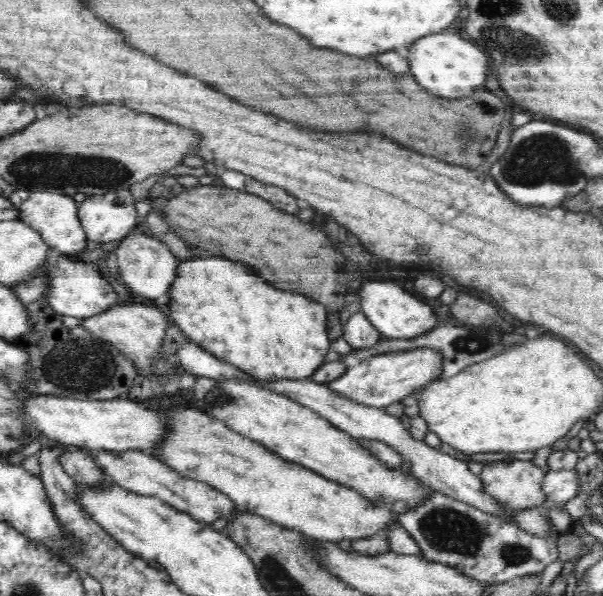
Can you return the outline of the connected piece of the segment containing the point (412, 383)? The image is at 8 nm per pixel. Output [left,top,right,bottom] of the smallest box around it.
[326,347,443,408]

